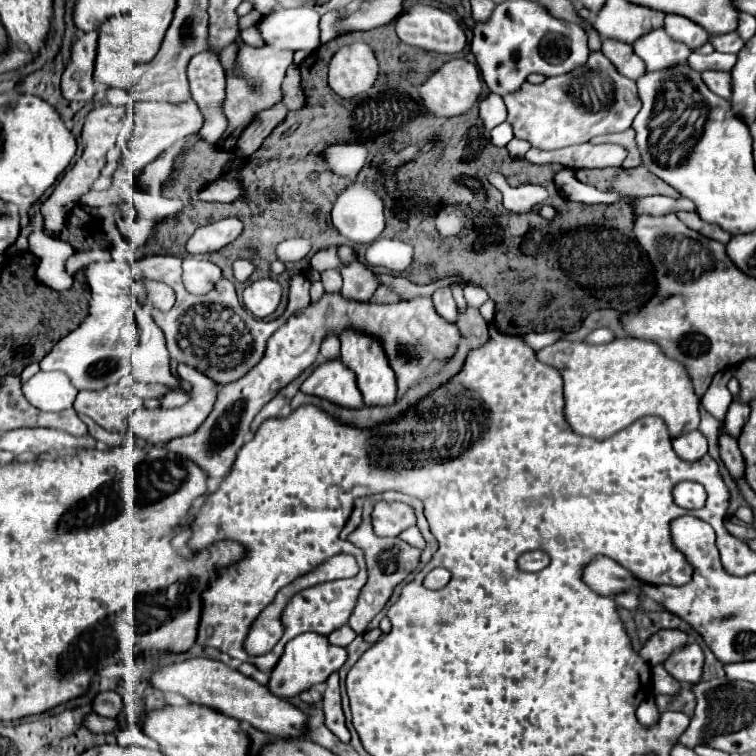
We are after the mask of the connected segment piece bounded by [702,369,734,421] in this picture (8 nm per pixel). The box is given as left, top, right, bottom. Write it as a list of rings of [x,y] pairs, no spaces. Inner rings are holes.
[[[728,369],[716,373],[716,377],[712,379],[708,391],[706,391],[704,397],[702,397],[704,409],[706,409],[710,415],[716,417],[718,421],[724,421],[724,413],[728,411],[728,405],[734,401],[732,393],[730,393],[728,387],[726,387],[728,381],[730,381],[730,377],[732,377],[732,373],[730,373]],[[718,401],[722,401],[722,403],[718,403]],[[720,409],[722,409],[722,415],[720,415]]]

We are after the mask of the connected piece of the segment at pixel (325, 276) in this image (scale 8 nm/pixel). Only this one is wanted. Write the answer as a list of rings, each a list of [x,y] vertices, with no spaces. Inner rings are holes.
[[[336,269],[322,271],[322,283],[324,283],[324,289],[326,289],[326,291],[340,291],[340,289],[342,289],[340,271],[336,271]]]

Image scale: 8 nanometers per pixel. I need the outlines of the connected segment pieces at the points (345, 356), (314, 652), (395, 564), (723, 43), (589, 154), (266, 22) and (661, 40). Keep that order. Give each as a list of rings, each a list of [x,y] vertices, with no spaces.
[[[344,329],[340,335],[340,359],[344,361],[344,365],[348,369],[352,369],[356,373],[356,381],[358,381],[358,389],[362,391],[364,403],[366,405],[388,405],[396,399],[396,373],[392,371],[392,367],[388,365],[384,347],[380,343],[378,337],[368,335],[364,331],[356,331],[356,329]]]
[[[302,633],[302,635],[294,637],[292,641],[288,641],[284,655],[280,657],[278,665],[274,667],[274,671],[270,675],[268,687],[278,697],[300,695],[302,691],[310,689],[312,685],[324,683],[332,671],[338,671],[344,665],[346,659],[348,659],[346,647],[332,645],[324,635],[318,635],[318,633]]]
[[[370,511],[364,513],[362,525],[348,539],[364,551],[366,563],[368,563],[368,583],[362,587],[360,597],[358,597],[358,605],[356,605],[356,609],[354,609],[352,617],[350,617],[350,623],[348,623],[358,635],[362,635],[368,629],[368,623],[384,609],[384,605],[388,603],[394,587],[398,583],[402,583],[412,571],[416,571],[422,551],[412,547],[412,545],[408,545],[400,537],[398,539],[382,539],[382,537],[374,535],[372,523],[370,523]]]
[[[736,31],[732,33],[722,33],[722,35],[710,35],[708,39],[716,51],[720,53],[738,53],[744,47],[744,41]]]
[[[582,143],[582,145],[562,147],[554,151],[531,148],[524,158],[536,165],[560,163],[564,167],[578,171],[578,169],[594,169],[594,167],[620,167],[626,155],[628,151],[622,145]]]
[[[308,7],[274,9],[260,19],[258,29],[266,45],[292,51],[314,51],[320,45],[318,21],[320,15]]]
[[[664,27],[654,29],[644,37],[640,37],[634,43],[634,51],[644,59],[646,71],[656,71],[670,67],[674,63],[682,63],[690,55],[690,49],[680,41],[672,41],[672,37],[668,37]]]

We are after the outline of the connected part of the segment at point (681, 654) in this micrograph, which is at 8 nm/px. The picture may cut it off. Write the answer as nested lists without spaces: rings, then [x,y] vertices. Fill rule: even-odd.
[[[690,643],[684,649],[672,653],[664,661],[666,671],[678,679],[680,683],[696,685],[702,681],[702,667],[704,667],[704,651],[698,643]]]

